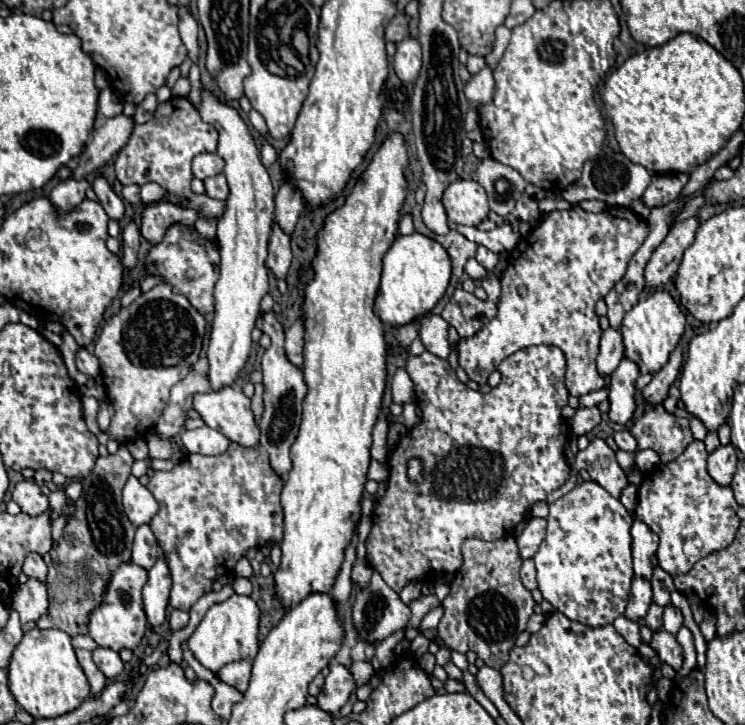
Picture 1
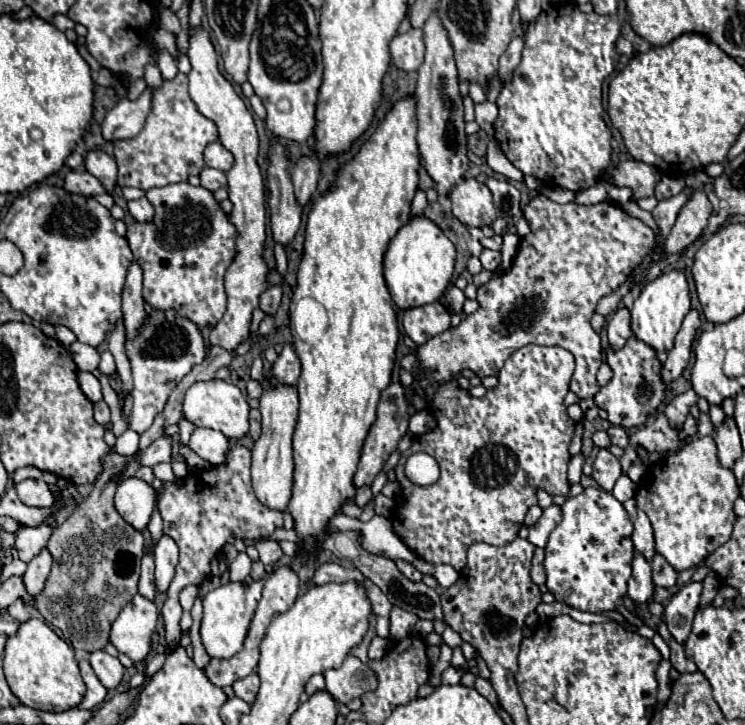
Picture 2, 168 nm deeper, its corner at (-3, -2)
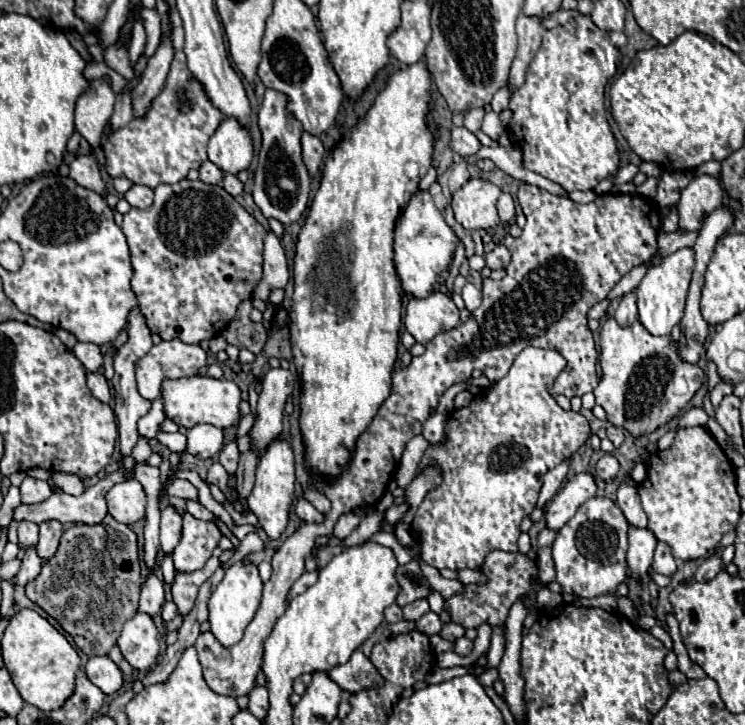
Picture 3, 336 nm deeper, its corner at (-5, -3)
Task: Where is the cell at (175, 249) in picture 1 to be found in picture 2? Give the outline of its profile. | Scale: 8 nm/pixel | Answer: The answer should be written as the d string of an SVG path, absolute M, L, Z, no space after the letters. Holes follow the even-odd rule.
M188 182L168 184L160 188L150 188L146 192L146 198L156 210L154 220L148 224L136 222L128 228L126 234L132 254L136 256L136 260L140 260L140 266L144 270L144 300L154 308L172 308L172 306L178 308L180 316L192 320L194 324L198 324L198 328L208 324L214 326L222 318L226 308L222 278L228 264L232 262L232 248L236 248L234 244L236 228L232 228L228 216L220 210L212 192L208 192L202 186L194 188Z

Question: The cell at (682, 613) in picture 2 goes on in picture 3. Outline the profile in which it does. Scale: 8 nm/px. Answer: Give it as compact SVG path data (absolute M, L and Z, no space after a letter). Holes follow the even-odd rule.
M712 553L708 559L702 561L694 577L698 577L698 581L710 581L710 577L716 577L718 571L722 571L722 557L720 553Z

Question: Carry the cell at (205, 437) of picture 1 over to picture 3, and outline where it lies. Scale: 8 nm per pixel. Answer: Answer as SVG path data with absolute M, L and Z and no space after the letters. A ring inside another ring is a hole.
M196 425L186 433L186 453L198 459L212 459L222 451L222 429L214 425Z

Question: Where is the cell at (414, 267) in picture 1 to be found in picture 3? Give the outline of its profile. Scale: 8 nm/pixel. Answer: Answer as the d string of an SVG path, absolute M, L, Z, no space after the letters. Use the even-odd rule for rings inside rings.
M416 191L396 221L394 263L402 281L402 289L412 297L428 297L430 293L438 291L440 285L444 285L444 281L448 279L448 267L456 243L458 237L446 225L444 215L432 201L432 195L428 191Z

